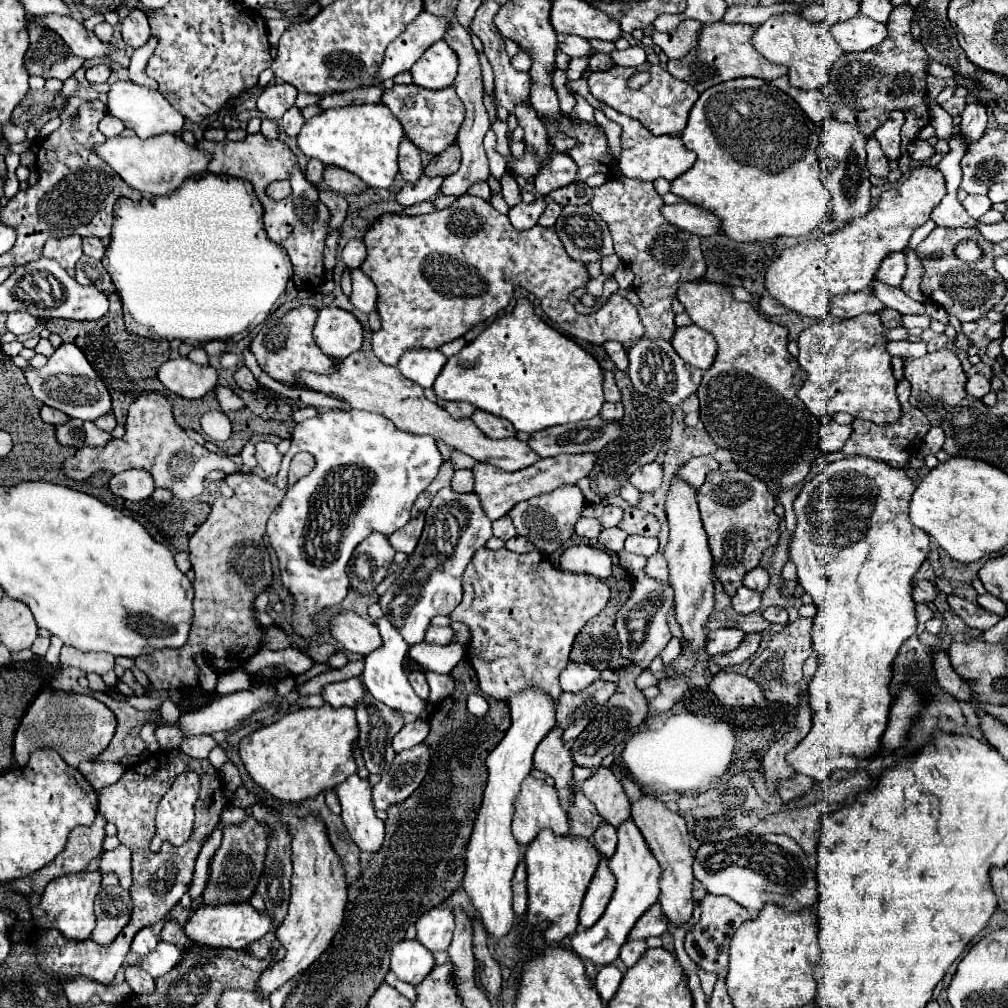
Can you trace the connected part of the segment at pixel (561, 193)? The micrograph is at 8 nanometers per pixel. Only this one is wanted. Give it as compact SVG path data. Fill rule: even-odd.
M574 181L566 187L560 187L550 193L550 199L560 205L584 205L592 199L594 189L588 187L584 181Z

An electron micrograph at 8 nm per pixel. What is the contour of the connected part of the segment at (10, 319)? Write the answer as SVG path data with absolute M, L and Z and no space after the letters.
M14 311L14 313L8 313L8 315L6 315L6 329L8 329L10 333L14 333L16 337L26 335L26 333L32 331L36 325L38 325L38 319L32 317L30 313Z

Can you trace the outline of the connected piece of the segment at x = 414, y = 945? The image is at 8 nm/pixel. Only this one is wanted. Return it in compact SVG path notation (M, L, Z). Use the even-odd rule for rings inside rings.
M404 939L392 949L390 969L398 979L410 985L418 985L432 967L434 957L432 953L428 953L428 949L424 949L424 945L418 943L418 939Z

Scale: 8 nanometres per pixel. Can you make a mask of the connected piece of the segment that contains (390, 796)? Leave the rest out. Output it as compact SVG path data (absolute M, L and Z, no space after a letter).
M424 743L408 749L406 753L396 755L390 773L372 785L372 803L376 811L386 811L390 805L396 805L408 799L424 779L428 771L430 751Z

